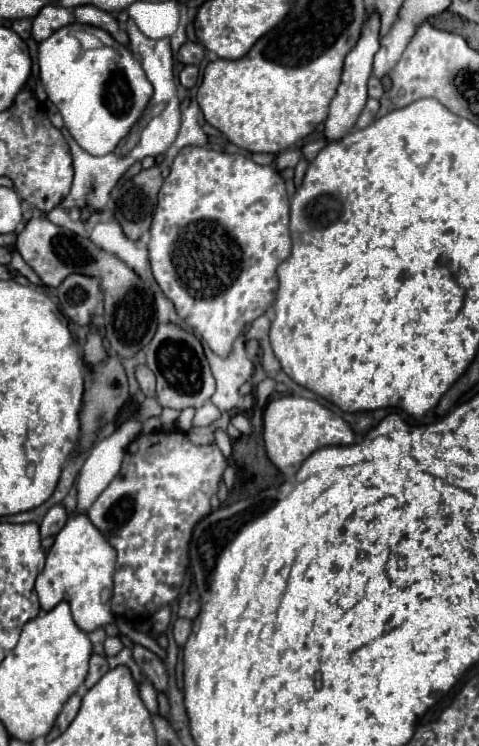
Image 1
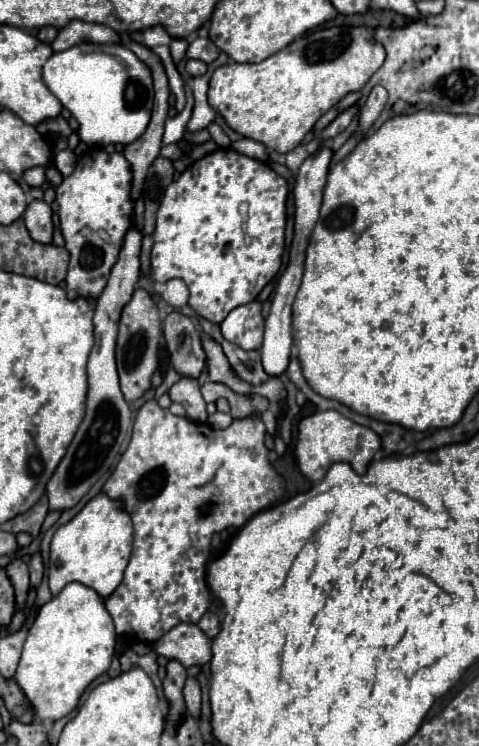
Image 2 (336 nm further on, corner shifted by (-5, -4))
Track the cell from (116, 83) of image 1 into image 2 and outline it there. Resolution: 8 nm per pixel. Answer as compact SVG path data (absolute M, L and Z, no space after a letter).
M83 42L65 52L55 52L43 66L43 80L77 118L77 134L89 146L129 144L145 132L151 120L155 96L151 70L123 44Z

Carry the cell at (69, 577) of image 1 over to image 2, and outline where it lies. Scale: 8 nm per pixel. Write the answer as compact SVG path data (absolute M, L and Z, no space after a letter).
M101 492L91 498L71 522L63 524L53 534L49 562L49 588L53 596L57 596L69 582L81 582L97 590L103 598L119 586L133 544L133 522L127 510L121 508L121 500L113 500Z

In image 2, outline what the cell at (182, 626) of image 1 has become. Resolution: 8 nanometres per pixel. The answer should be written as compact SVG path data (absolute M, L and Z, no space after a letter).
M177 624L153 644L153 650L169 660L181 662L185 668L211 660L211 640L197 624Z

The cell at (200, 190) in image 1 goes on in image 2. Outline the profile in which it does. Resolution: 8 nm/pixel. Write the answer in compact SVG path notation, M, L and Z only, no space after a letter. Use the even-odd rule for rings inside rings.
M215 150L203 156L187 166L181 178L165 190L153 232L151 278L157 282L181 278L191 292L189 306L209 322L221 324L229 310L253 302L263 286L279 272L285 248L285 198L287 182L267 164L235 150ZM241 202L249 202L249 218L245 224L241 224L239 214Z

